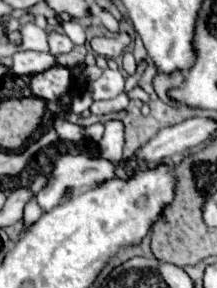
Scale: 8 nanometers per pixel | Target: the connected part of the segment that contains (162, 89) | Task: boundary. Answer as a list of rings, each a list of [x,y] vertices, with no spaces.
[[[174,72],[174,74],[170,74],[170,76],[156,74],[156,78],[154,78],[154,90],[156,90],[158,98],[160,98],[162,102],[166,102],[166,100],[170,98],[168,92],[174,90],[174,88],[178,88],[182,82],[184,82],[182,72]]]

